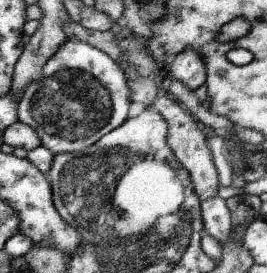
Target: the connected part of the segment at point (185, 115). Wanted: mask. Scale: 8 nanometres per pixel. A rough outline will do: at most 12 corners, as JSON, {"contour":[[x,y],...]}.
{"contour":[[155,95],[167,147],[199,201],[217,195],[217,172],[200,124],[173,97]]}

